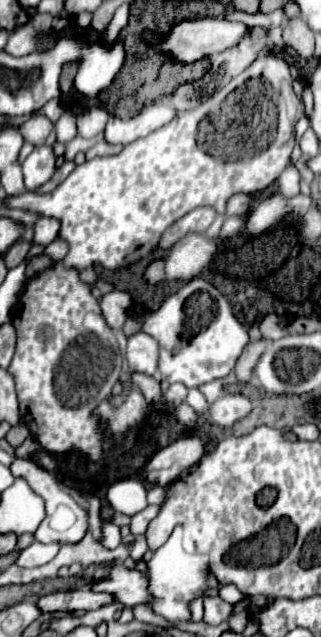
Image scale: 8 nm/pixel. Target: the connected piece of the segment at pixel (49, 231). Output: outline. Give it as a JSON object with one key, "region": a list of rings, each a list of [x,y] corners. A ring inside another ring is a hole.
{"region":[[[49,217],[39,219],[34,227],[33,243],[47,246],[53,242],[58,235],[60,222]]]}

